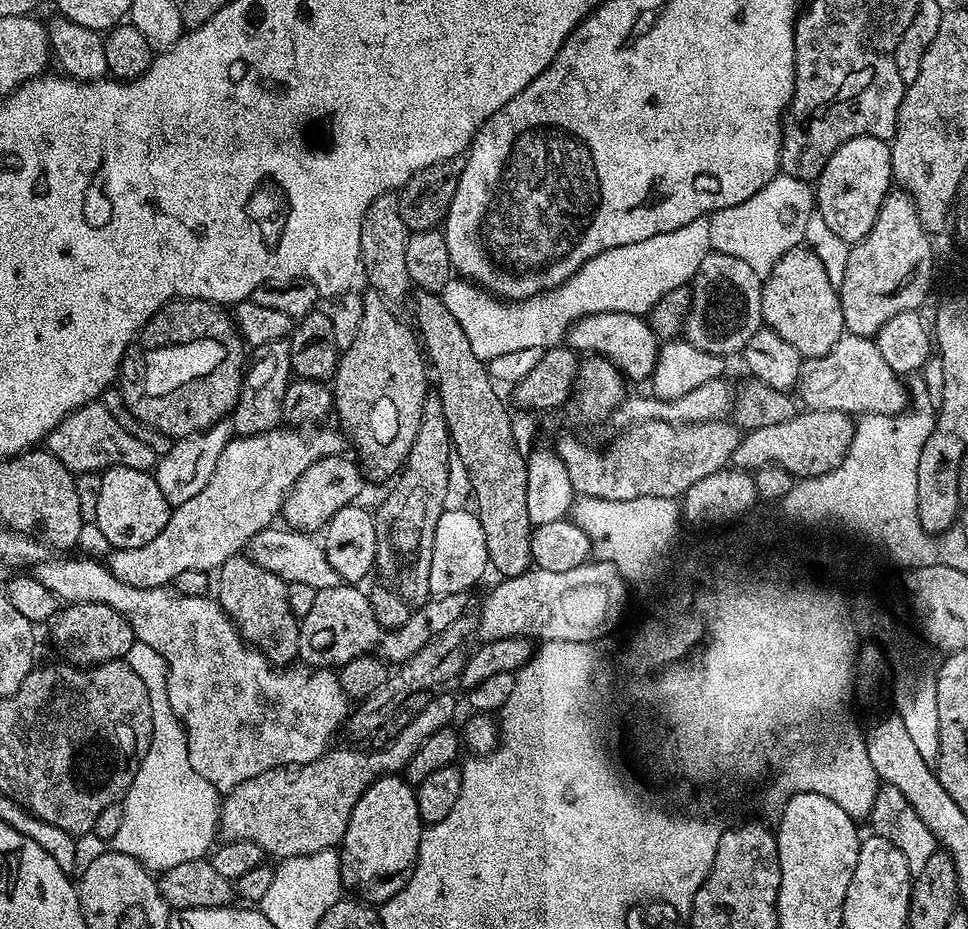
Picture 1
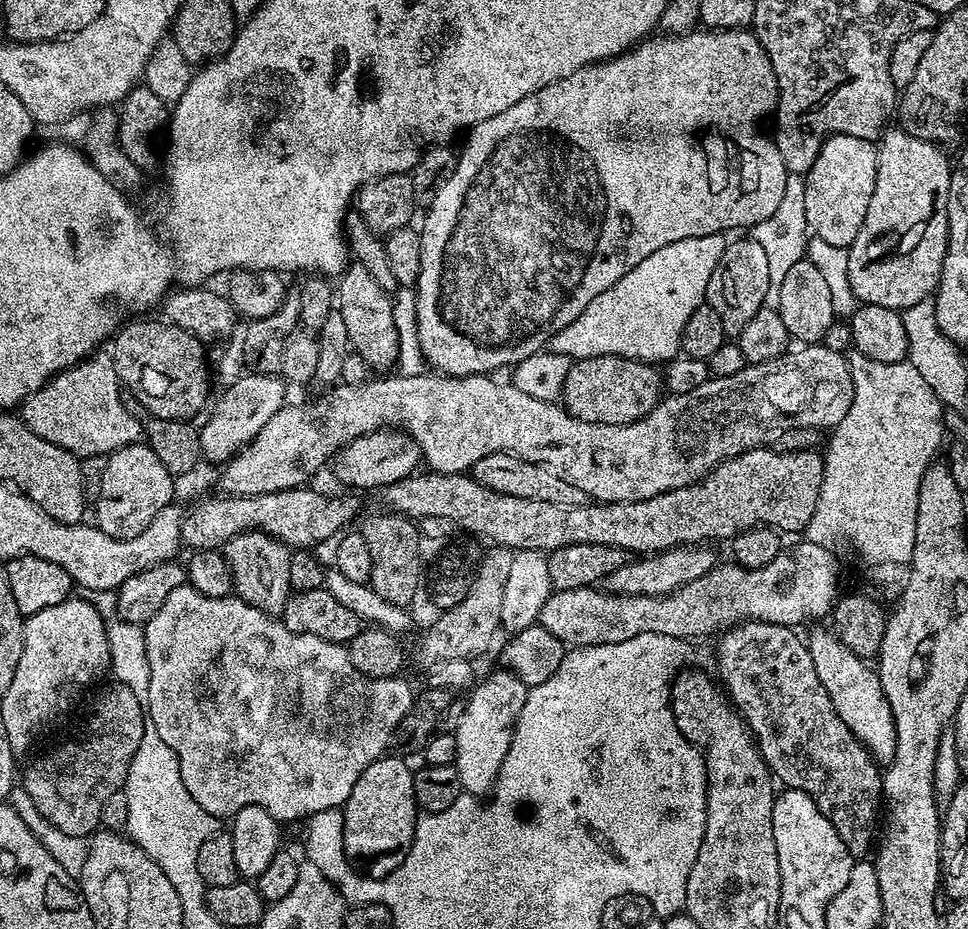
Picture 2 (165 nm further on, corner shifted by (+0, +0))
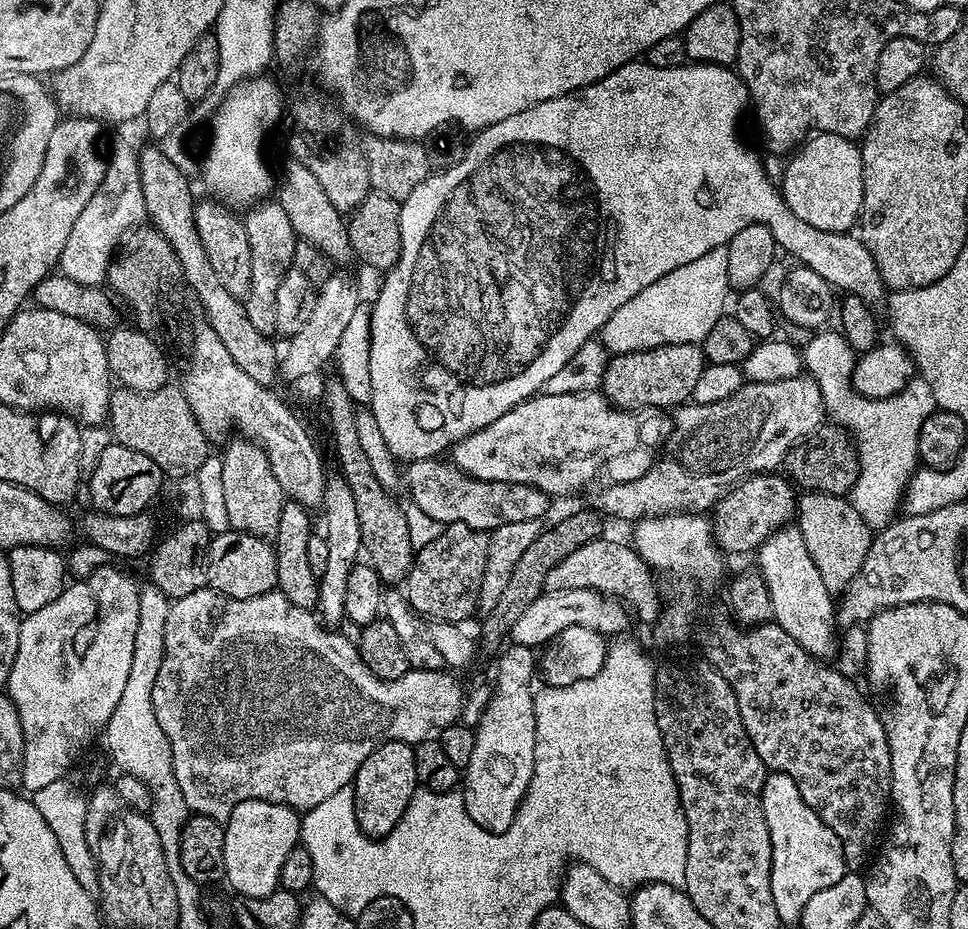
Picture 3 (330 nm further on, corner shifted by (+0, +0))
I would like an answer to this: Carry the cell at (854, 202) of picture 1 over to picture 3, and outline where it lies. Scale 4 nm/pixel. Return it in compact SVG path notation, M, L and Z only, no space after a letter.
M817 132L800 145L792 158L784 168L784 181L778 184L786 206L790 206L802 222L810 222L810 226L823 232L844 234L855 229L864 193L860 144L847 136Z

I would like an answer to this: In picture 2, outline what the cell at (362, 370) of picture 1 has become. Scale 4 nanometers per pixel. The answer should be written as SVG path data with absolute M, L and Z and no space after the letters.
M352 262L340 273L334 288L334 300L341 312L349 335L349 342L360 357L368 363L369 369L388 368L397 363L402 352L400 328L395 322L393 297L384 291L373 276L366 271L366 266Z

